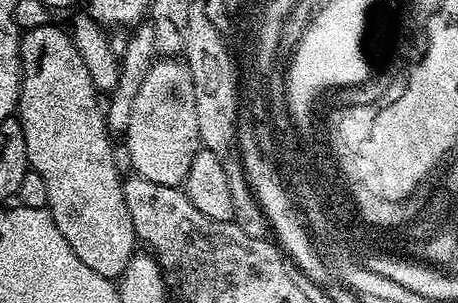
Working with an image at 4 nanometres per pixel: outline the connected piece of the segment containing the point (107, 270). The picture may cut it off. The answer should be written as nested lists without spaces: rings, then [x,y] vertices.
[[[38,24],[35,28],[30,28],[21,33],[22,41],[20,42],[20,58],[22,59],[22,89],[18,92],[18,106],[16,109],[16,119],[22,125],[22,133],[24,134],[24,146],[26,147],[27,165],[36,174],[40,174],[40,178],[44,178],[44,186],[48,186],[48,211],[52,219],[56,222],[56,226],[60,230],[60,234],[64,234],[64,242],[68,242],[68,246],[72,246],[72,254],[76,254],[76,258],[80,258],[80,262],[84,262],[84,266],[96,270],[96,274],[104,274],[104,278],[117,281],[123,270],[128,266],[128,262],[136,255],[136,237],[134,227],[132,226],[132,214],[128,214],[128,206],[124,202],[124,190],[122,189],[123,177],[118,176],[118,164],[114,161],[114,148],[110,145],[112,133],[106,127],[106,114],[103,105],[98,105],[100,93],[94,87],[92,82],[92,74],[88,70],[88,66],[84,66],[84,58],[80,58],[80,50],[76,50],[74,39],[71,38],[69,31],[65,27],[57,28],[54,24]]]

